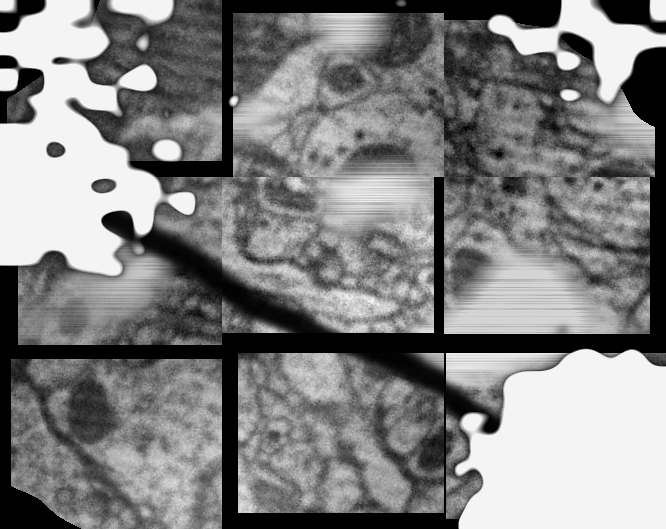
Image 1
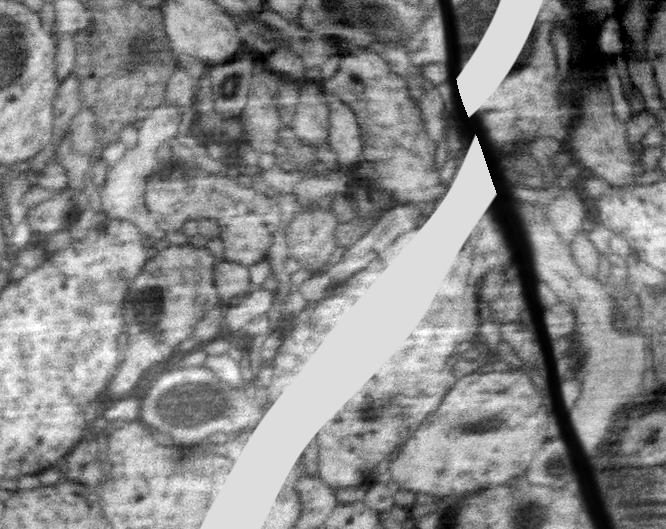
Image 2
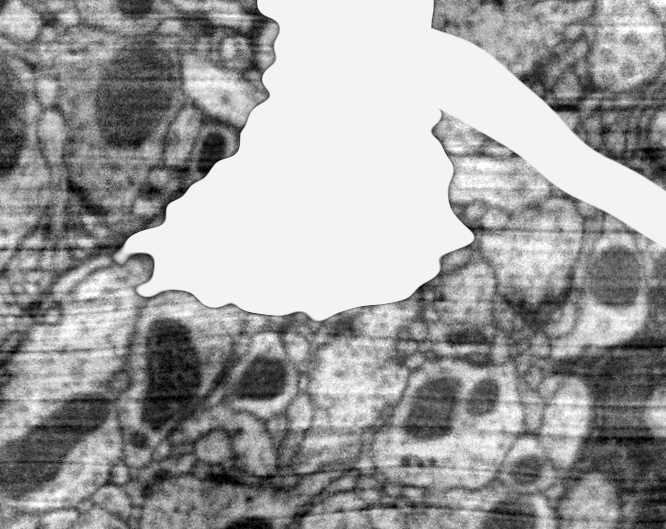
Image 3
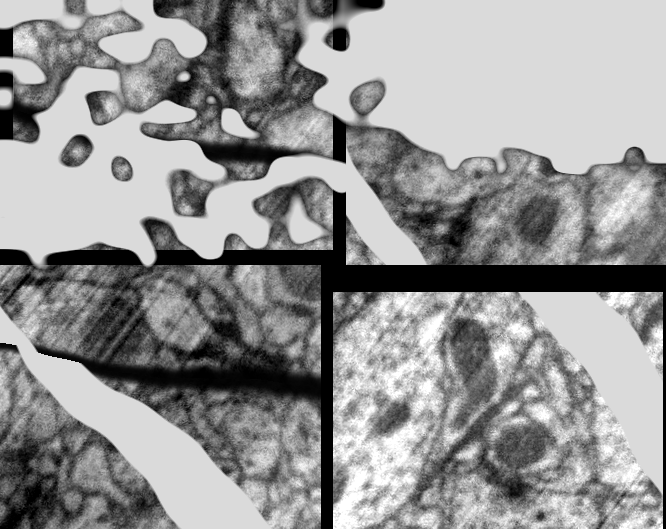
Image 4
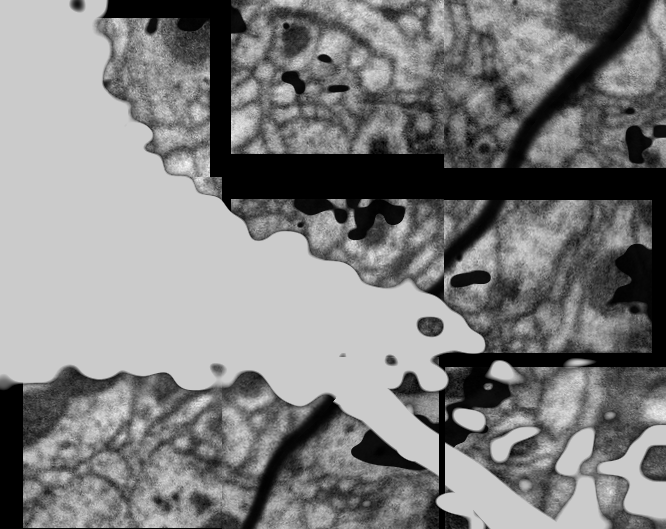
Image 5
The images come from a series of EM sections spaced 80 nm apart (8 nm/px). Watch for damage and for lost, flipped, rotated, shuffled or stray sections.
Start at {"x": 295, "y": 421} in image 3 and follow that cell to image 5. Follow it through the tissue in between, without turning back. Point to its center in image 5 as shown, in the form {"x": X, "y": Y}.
{"x": 266, "y": 449}

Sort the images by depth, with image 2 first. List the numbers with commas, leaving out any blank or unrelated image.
2, 4, 5, 3, 1

